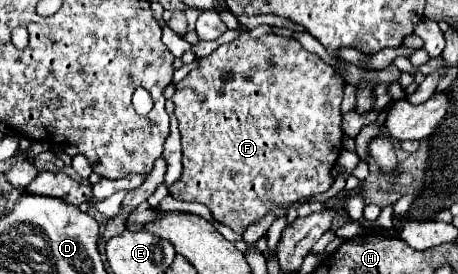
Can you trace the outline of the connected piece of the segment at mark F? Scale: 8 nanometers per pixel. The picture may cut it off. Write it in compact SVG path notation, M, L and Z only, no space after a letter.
M240 35L220 45L176 85L172 97L182 135L182 179L170 189L170 195L182 201L204 203L214 219L242 233L250 223L264 217L278 205L290 205L298 199L324 193L334 183L332 169L342 145L342 101L344 83L336 69L318 55L306 51L296 39L266 35L258 41Z

